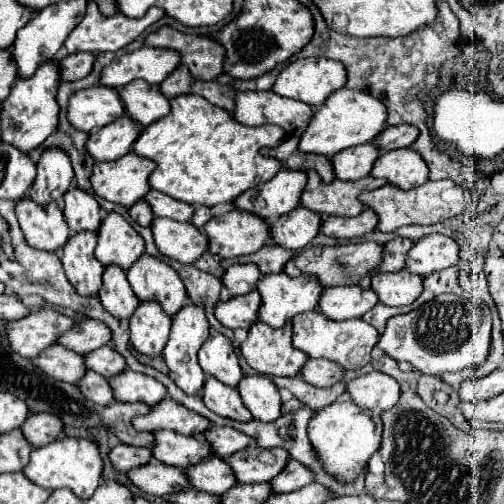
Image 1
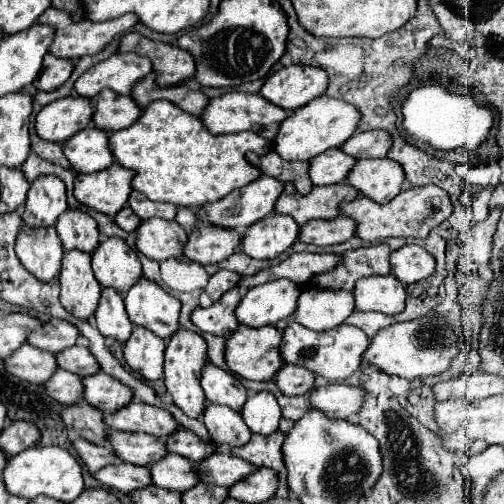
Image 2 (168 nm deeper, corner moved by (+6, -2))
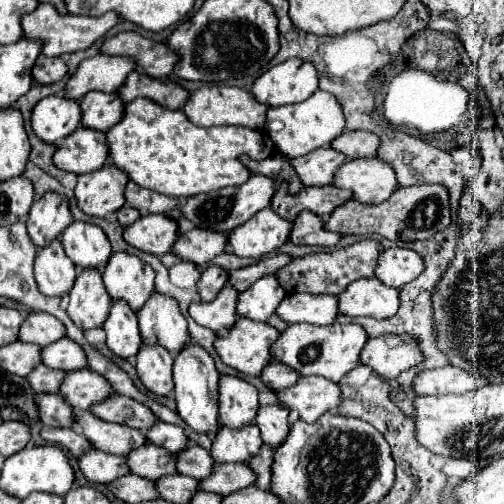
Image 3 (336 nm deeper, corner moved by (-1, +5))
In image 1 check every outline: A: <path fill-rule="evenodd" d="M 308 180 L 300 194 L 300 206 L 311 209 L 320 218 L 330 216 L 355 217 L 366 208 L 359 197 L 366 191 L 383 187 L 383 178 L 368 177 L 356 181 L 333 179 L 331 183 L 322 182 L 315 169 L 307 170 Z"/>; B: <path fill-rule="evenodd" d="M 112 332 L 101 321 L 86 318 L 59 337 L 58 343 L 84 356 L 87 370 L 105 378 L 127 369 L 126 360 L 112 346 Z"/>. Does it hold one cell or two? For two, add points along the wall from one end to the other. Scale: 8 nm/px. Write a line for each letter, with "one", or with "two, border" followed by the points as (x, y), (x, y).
A: one
B: two, border (110, 343), (103, 344), (83, 355)

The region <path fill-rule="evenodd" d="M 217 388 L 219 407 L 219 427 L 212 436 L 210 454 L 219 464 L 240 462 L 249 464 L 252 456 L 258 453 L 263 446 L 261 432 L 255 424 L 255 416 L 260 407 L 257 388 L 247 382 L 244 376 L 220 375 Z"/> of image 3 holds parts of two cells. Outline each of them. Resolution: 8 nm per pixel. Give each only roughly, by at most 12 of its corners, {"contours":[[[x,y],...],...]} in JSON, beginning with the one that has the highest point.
{"contours":[[[220,375],[219,423],[253,423],[257,388],[244,376]],[[255,422],[220,424],[209,452],[219,464],[249,464],[263,446]]]}

